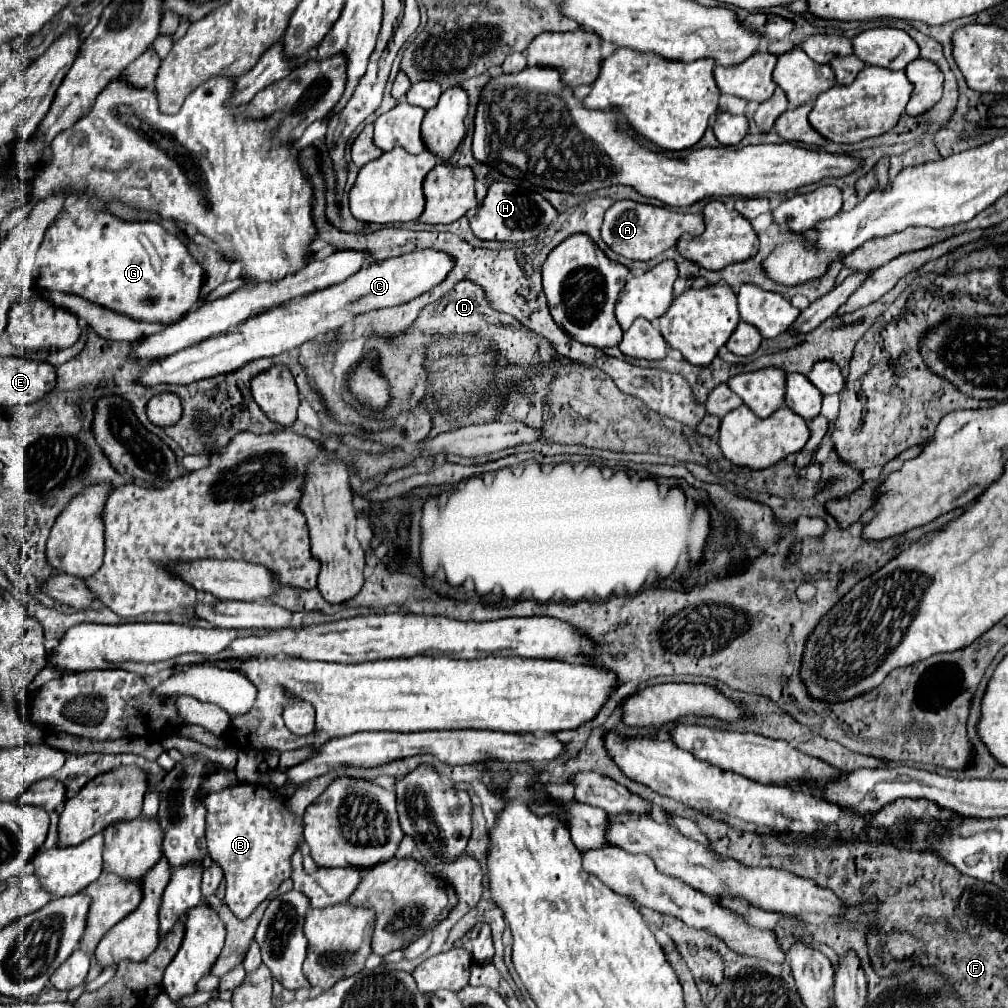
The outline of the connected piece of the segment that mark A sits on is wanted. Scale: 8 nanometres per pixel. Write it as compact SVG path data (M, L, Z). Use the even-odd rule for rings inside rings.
M615 201L603 219L601 227L601 239L617 253L627 259L635 261L649 261L655 255L663 253L665 249L675 247L677 239L683 233L701 235L705 229L701 215L691 213L675 213L665 207L653 207L653 205L641 205L635 201Z

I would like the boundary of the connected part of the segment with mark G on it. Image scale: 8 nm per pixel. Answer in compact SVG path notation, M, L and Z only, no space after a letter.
M67 197L65 201L65 215L59 217L45 233L45 239L37 251L37 257L35 257L35 279L33 279L33 285L37 289L49 289L49 291L61 291L61 293L75 293L77 297L85 297L87 301L95 301L95 305L101 305L109 311L117 311L117 313L125 313L127 317L131 319L137 319L137 321L147 321L147 323L163 323L163 325L169 325L169 323L177 323L181 317L185 317L191 309L197 307L197 303L201 301L201 285L203 285L203 269L201 265L197 263L197 259L189 253L189 249L173 235L169 235L159 223L155 221L125 221L125 219L119 219L115 217L113 213L107 211L107 201L85 201L85 197Z

